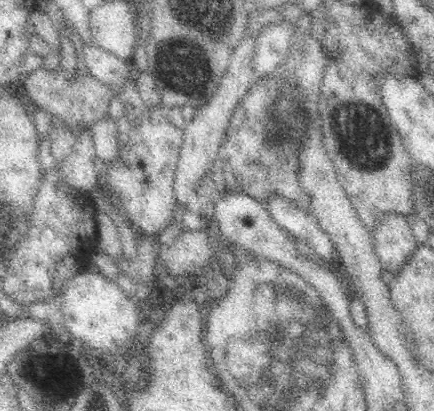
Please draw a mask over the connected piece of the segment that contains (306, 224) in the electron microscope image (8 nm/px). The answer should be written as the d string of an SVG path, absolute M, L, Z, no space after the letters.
M272 194L264 202L271 221L275 222L294 239L302 239L313 245L315 257L325 264L331 262L334 249L329 235L321 228L314 214L301 208L283 195Z

